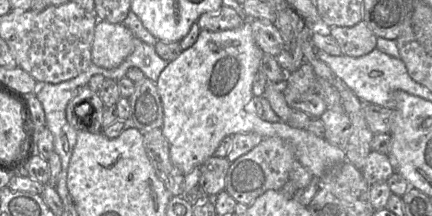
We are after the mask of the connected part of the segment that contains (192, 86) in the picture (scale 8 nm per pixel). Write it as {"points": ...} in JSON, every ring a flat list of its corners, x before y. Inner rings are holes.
{"points":[[248,19,232,30,201,30,196,42,161,72,156,86,163,107,162,132,169,144,172,163,184,175,214,156,226,136,240,132,256,133,263,139,279,137,289,141,295,148,297,161,315,179,346,160,344,150,307,129,294,128,283,121,271,123,257,116,252,85,263,54]]}

